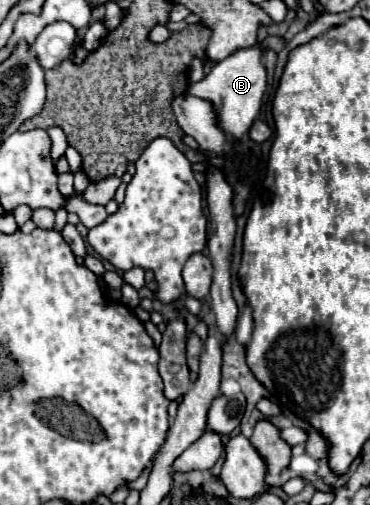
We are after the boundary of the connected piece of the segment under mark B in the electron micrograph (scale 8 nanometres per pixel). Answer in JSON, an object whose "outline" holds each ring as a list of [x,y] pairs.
{"outline":[[[260,25],[258,43],[254,47],[238,49],[230,57],[218,61],[200,83],[190,85],[192,95],[212,101],[218,113],[220,127],[224,129],[224,133],[230,133],[234,139],[240,139],[250,129],[262,105],[262,95],[266,91],[266,67],[262,63],[262,42],[267,35],[267,27]]]}

